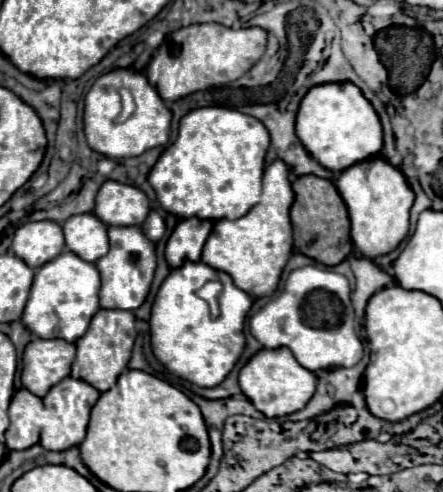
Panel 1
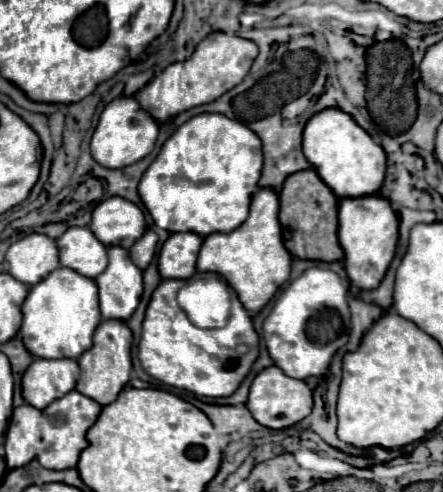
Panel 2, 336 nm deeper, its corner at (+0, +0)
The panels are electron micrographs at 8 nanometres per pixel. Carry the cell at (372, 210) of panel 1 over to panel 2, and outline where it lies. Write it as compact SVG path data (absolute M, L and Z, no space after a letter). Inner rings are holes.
M362 196L340 200L338 240L344 250L344 268L352 286L374 290L382 282L398 242L398 216L382 196Z

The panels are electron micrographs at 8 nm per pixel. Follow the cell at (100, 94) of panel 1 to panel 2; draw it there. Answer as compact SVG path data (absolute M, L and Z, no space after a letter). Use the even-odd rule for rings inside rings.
M120 96L104 108L90 142L90 152L92 158L104 168L124 168L148 156L154 150L156 136L158 136L158 124L152 120L152 116L144 112L132 96L130 98Z

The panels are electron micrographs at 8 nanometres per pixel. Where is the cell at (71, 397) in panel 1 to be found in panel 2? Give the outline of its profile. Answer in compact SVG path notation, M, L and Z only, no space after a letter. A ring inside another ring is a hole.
M78 390L68 392L66 396L54 400L44 412L44 420L40 424L40 446L33 459L37 459L42 468L50 470L66 470L66 468L76 468L80 452L88 446L86 442L86 432L88 428L98 420L102 406L86 396L82 396Z

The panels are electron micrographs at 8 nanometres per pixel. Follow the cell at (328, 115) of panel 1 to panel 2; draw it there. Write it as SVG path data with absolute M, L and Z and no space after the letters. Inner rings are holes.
M326 108L310 118L304 128L304 156L318 172L318 176L332 188L338 198L346 196L374 196L378 194L384 172L386 154L370 134L360 128L346 112L338 108Z

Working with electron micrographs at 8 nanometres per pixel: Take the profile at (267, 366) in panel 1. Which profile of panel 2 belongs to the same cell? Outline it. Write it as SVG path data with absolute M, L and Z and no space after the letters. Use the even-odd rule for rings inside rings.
M270 366L270 368L264 368L254 378L246 406L250 408L256 422L272 430L282 430L282 428L294 426L296 422L300 422L312 412L312 390L304 380L294 380L286 376L278 366Z

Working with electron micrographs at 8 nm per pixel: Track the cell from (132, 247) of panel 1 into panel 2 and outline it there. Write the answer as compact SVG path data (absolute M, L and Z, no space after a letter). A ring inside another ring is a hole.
M120 246L108 248L108 260L108 268L96 278L100 312L104 320L128 320L142 296L142 270Z

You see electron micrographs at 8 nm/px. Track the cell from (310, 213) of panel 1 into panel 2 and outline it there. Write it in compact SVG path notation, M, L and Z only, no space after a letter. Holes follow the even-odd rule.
M308 168L294 172L286 178L286 184L280 190L280 224L284 226L284 244L288 252L296 258L336 262L344 258L344 252L338 244L338 198L334 192L320 180L320 176Z

